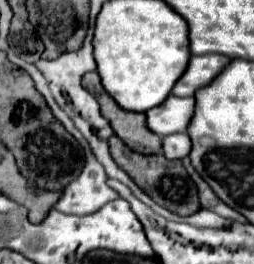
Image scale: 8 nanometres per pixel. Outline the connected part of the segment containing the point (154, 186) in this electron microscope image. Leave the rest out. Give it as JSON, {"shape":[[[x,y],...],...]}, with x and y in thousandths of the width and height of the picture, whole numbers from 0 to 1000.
{"shape":[[[453,515],[429,523],[429,576],[437,576],[437,598],[461,614],[461,629],[476,644],[492,644],[524,674],[524,689],[571,735],[587,735],[626,780],[650,780],[705,818],[744,818],[791,788],[783,750],[768,735],[768,697],[736,667],[713,606],[657,606],[642,583],[555,591],[539,576],[516,576],[500,553],[484,553],[484,538],[469,538],[469,523],[453,523]]]}

